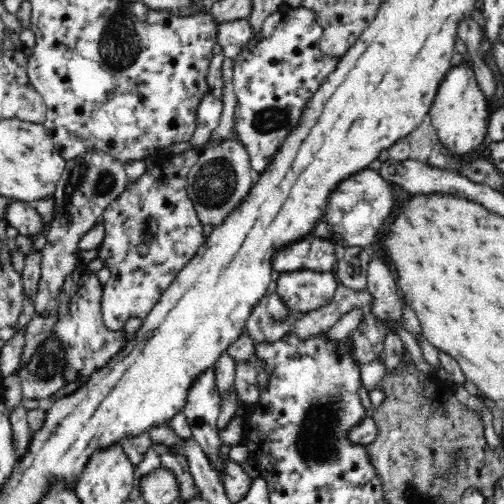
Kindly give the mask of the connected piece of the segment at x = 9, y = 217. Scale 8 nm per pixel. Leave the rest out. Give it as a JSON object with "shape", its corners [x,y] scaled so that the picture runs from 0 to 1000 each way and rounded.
{"shape":[[[22,395],[12,417],[12,442],[32,452],[40,466],[67,470],[91,456],[83,427],[65,403]]]}

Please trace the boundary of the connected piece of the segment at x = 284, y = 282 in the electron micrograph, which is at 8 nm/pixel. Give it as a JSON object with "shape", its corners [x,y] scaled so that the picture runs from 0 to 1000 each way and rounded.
{"shape":[[[619,536],[556,542],[548,560],[546,579],[587,633],[651,607],[673,565],[663,542]]]}

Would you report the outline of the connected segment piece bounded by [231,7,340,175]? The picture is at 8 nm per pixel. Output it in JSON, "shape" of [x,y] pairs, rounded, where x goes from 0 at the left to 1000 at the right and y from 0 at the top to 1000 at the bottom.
{"shape":[[[591,14],[560,28],[544,24],[520,48],[520,60],[506,67],[486,107],[462,123],[464,183],[468,187],[468,222],[464,224],[464,250],[458,258],[468,262],[472,278],[494,306],[494,333],[510,347],[526,335],[550,290],[556,290],[569,262],[589,248],[599,218],[607,214],[609,198],[635,171],[637,159],[665,133],[675,115],[639,113],[631,101],[637,56],[629,50],[623,30],[607,18]]]}

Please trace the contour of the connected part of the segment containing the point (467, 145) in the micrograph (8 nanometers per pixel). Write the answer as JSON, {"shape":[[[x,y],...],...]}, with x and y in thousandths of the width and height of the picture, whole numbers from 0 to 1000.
{"shape":[[[917,125],[897,131],[883,147],[849,230],[855,236],[857,254],[865,260],[867,272],[875,282],[875,290],[881,290],[891,306],[937,313],[952,298],[952,286],[964,278],[964,250],[968,246],[972,212],[974,204],[960,188],[960,181],[952,177],[938,137]]]}

